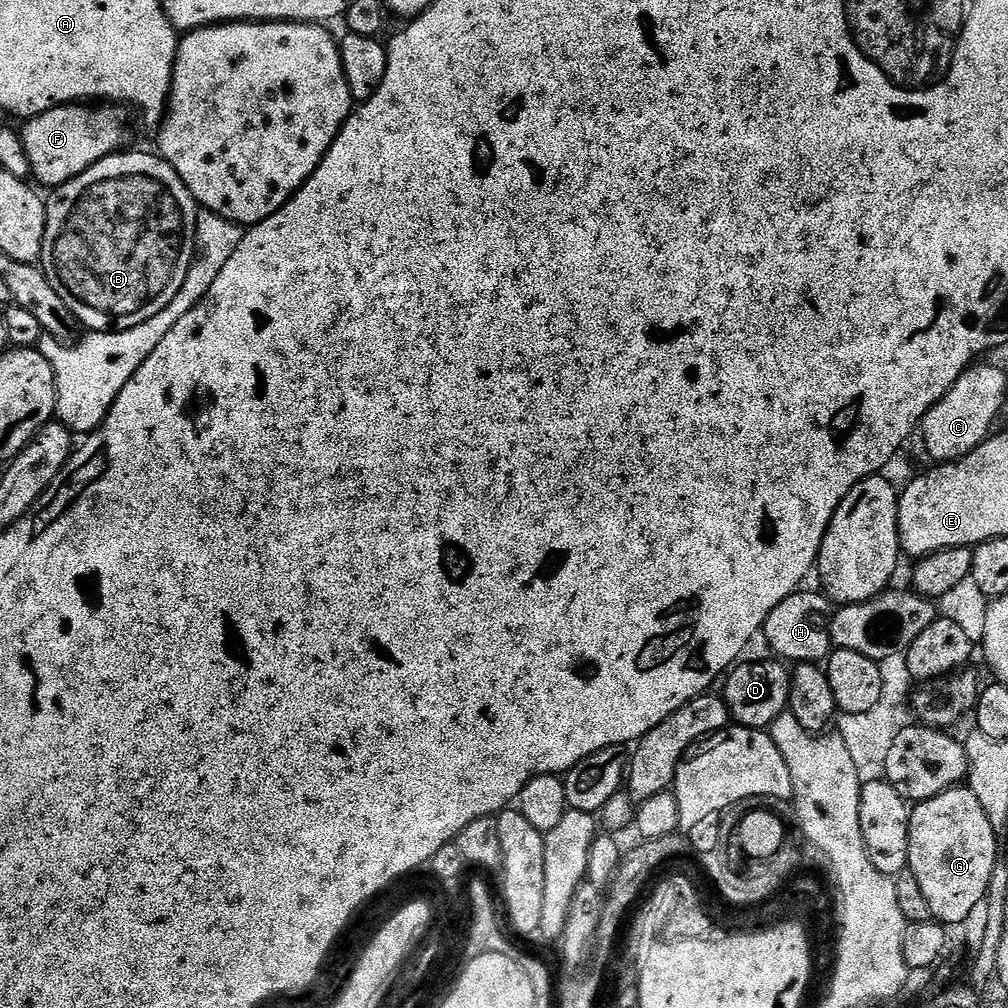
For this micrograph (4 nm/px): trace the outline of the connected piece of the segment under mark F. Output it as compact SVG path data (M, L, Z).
M84 102L63 104L40 116L33 116L22 128L26 154L32 163L32 176L48 184L49 189L73 180L102 158L121 151L124 144L124 120L116 106L89 106Z

